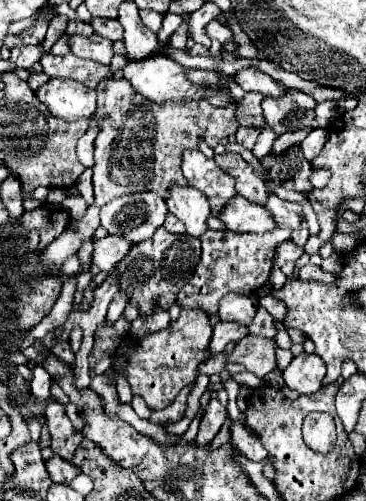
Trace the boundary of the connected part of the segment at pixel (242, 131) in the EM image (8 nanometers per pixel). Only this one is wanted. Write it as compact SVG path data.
M238 128L238 132L236 132L236 142L242 144L242 146L246 146L248 150L252 150L254 144L256 144L258 134L260 134L258 128Z

